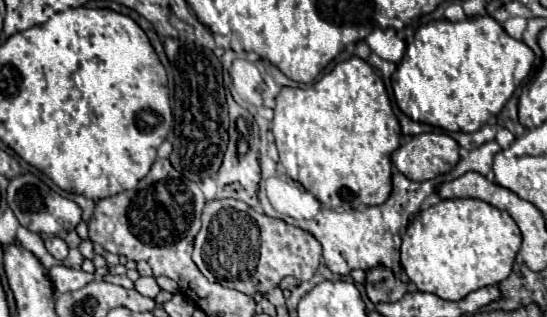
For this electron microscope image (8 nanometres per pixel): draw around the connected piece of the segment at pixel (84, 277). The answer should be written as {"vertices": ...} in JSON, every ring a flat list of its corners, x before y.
{"vertices":[[58,264,58,266,50,268,48,276,50,276,56,292,74,292,74,290,78,290,78,288,82,288,88,282,94,280,94,274,74,270,74,268,68,268,64,264]]}

